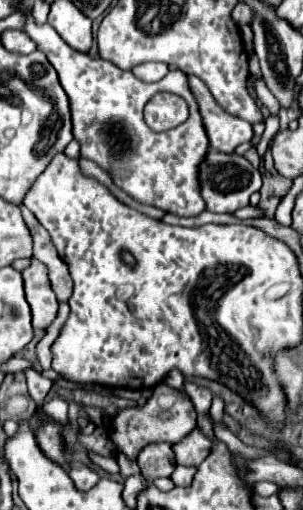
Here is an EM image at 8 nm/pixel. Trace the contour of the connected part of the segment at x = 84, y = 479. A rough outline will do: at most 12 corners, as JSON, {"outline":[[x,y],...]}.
{"outline":[[72,466],[68,476],[78,490],[90,490],[100,478],[88,466]]}

